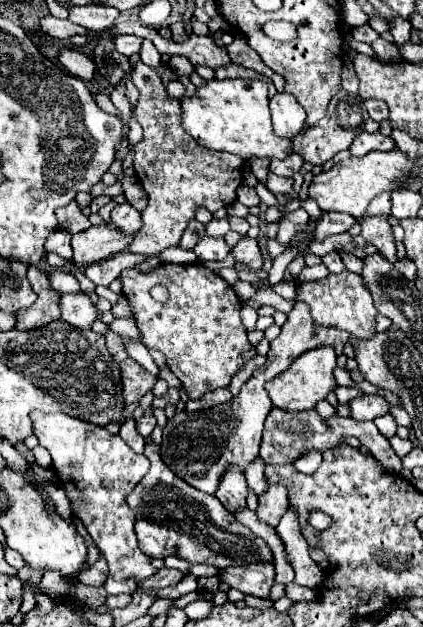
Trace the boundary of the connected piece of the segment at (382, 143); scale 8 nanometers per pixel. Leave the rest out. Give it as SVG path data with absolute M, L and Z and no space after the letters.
M362 132L354 138L348 150L352 156L362 158L366 156L366 152L372 152L372 150L394 150L394 140L390 136L382 136L380 132L374 132L374 134Z

